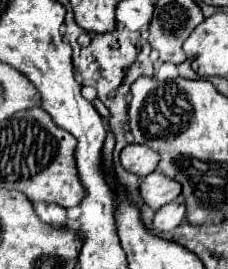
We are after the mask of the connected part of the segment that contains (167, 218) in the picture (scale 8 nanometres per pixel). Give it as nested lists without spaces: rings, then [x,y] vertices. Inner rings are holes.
[[[173,200],[173,202],[165,204],[163,208],[159,208],[155,212],[151,228],[155,232],[169,232],[169,230],[173,230],[175,226],[179,226],[183,222],[183,214],[185,214],[185,210],[183,210],[181,200]]]

